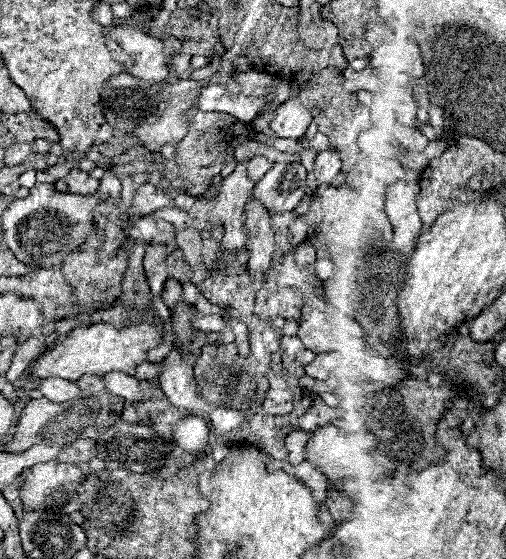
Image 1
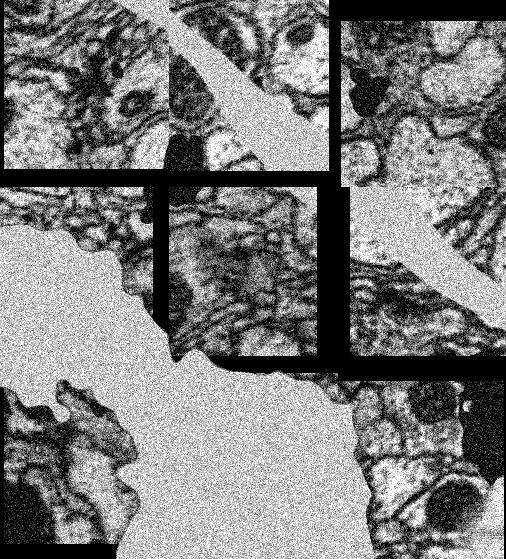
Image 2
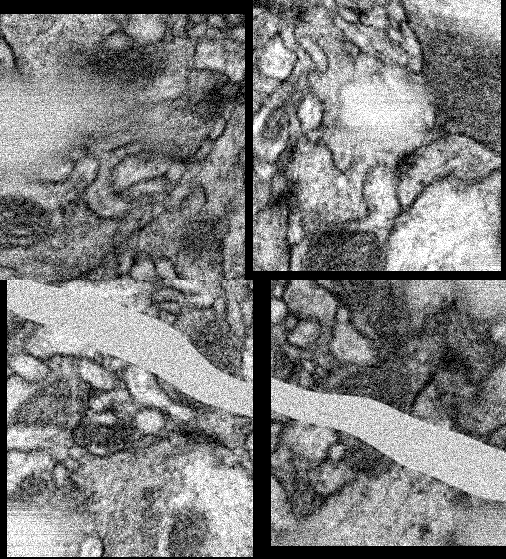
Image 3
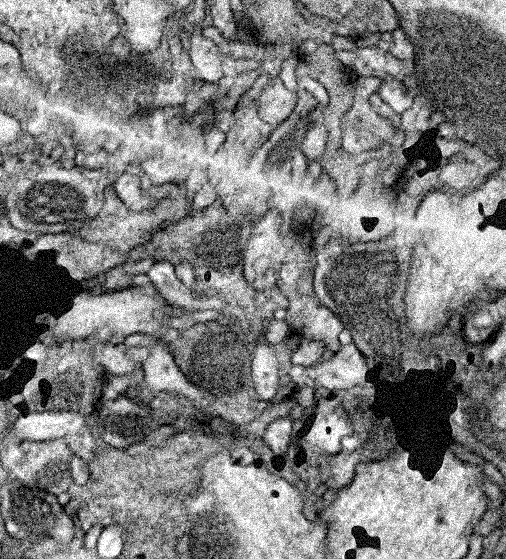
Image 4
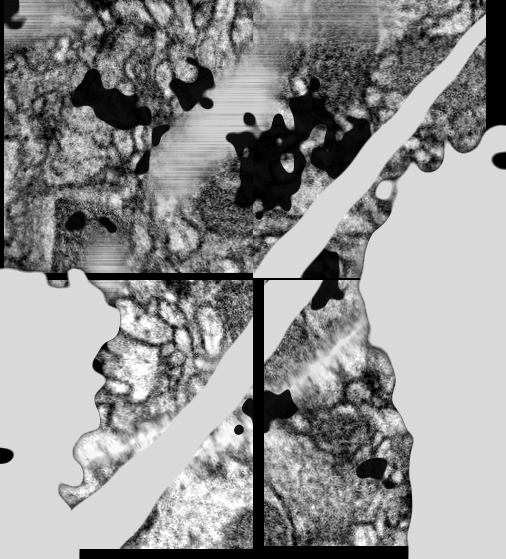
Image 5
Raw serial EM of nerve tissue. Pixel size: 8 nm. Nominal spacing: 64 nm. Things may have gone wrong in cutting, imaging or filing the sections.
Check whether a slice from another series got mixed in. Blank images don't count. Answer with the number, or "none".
2

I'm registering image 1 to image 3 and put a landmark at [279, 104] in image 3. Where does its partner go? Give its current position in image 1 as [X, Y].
[294, 159]

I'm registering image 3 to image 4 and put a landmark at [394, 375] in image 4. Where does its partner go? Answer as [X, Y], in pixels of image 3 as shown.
[396, 352]

